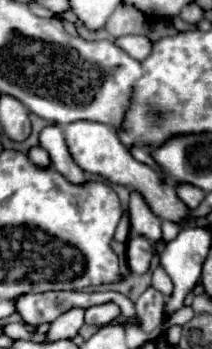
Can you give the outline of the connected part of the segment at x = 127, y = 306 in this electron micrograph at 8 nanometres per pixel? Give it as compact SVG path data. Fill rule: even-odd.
M42 292L42 294L26 294L16 300L16 312L24 318L26 324L40 326L54 322L60 314L70 308L90 308L106 302L116 302L122 310L122 316L136 324L134 304L118 294L118 292Z

